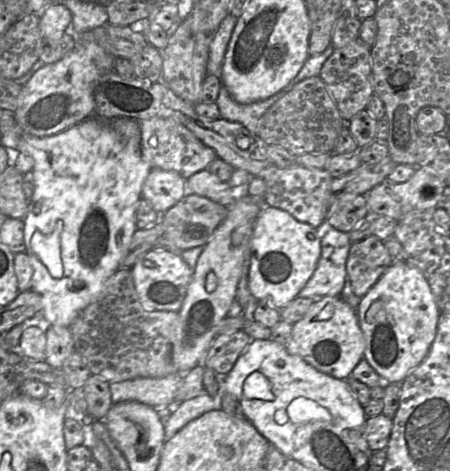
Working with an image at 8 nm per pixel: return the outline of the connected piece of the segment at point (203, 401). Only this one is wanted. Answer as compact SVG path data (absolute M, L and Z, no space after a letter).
M207 393L181 402L177 410L163 420L165 442L190 421L206 412L219 409L221 409L221 398L211 397Z

